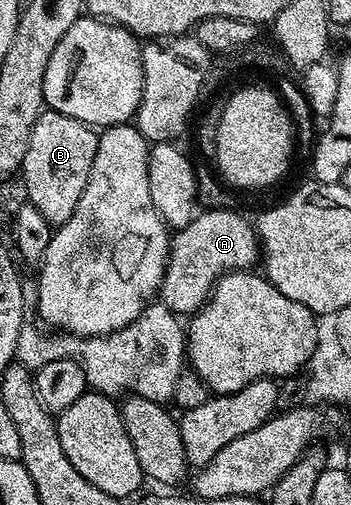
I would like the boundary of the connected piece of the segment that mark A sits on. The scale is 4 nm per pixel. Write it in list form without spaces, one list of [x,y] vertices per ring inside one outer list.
[[[229,208],[200,211],[189,226],[171,236],[171,252],[158,295],[162,304],[176,314],[194,314],[211,296],[219,279],[228,272],[251,270],[260,259],[261,249],[257,228],[239,213]]]

